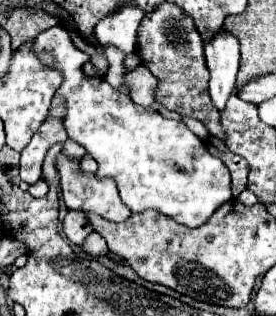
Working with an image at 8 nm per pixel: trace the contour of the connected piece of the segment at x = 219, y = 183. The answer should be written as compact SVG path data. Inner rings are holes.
M59 25L59 27L51 27L51 29L47 29L45 33L41 33L41 35L37 37L35 53L41 55L43 51L53 53L53 57L57 59L55 69L61 71L61 73L65 75L65 81L63 81L61 89L57 91L57 95L65 97L65 101L67 101L67 115L65 115L65 129L67 129L67 135L69 135L71 139L75 139L79 145L83 145L83 147L87 149L87 153L99 163L99 169L97 169L97 175L99 175L99 177L113 177L113 179L117 181L117 185L119 185L119 193L121 193L121 199L123 199L123 203L125 203L131 211L157 209L157 211L161 211L161 213L169 215L171 219L175 219L177 223L185 223L187 227L199 227L199 225L203 225L203 223L205 223L205 221L207 221L207 219L209 219L209 217L211 217L211 215L213 215L223 203L231 201L231 177L229 177L229 169L225 167L225 163L223 163L221 159L213 157L213 155L207 151L205 143L203 143L195 133L191 133L183 121L165 119L165 117L161 117L157 111L147 111L145 107L139 107L137 103L133 103L131 97L127 97L127 95L123 95L123 93L117 93L117 89L113 89L107 81L103 81L103 79L99 79L99 77L87 77L87 75L81 71L81 67L83 67L83 57L89 57L89 55L83 53L83 51L79 51L79 49L73 45L73 41L71 41L71 37L69 37L69 33L67 33L65 27L61 27L61 25Z

